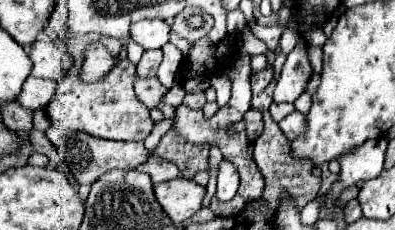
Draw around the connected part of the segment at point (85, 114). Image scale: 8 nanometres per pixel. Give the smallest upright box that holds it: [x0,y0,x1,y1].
[44,34,154,142]

